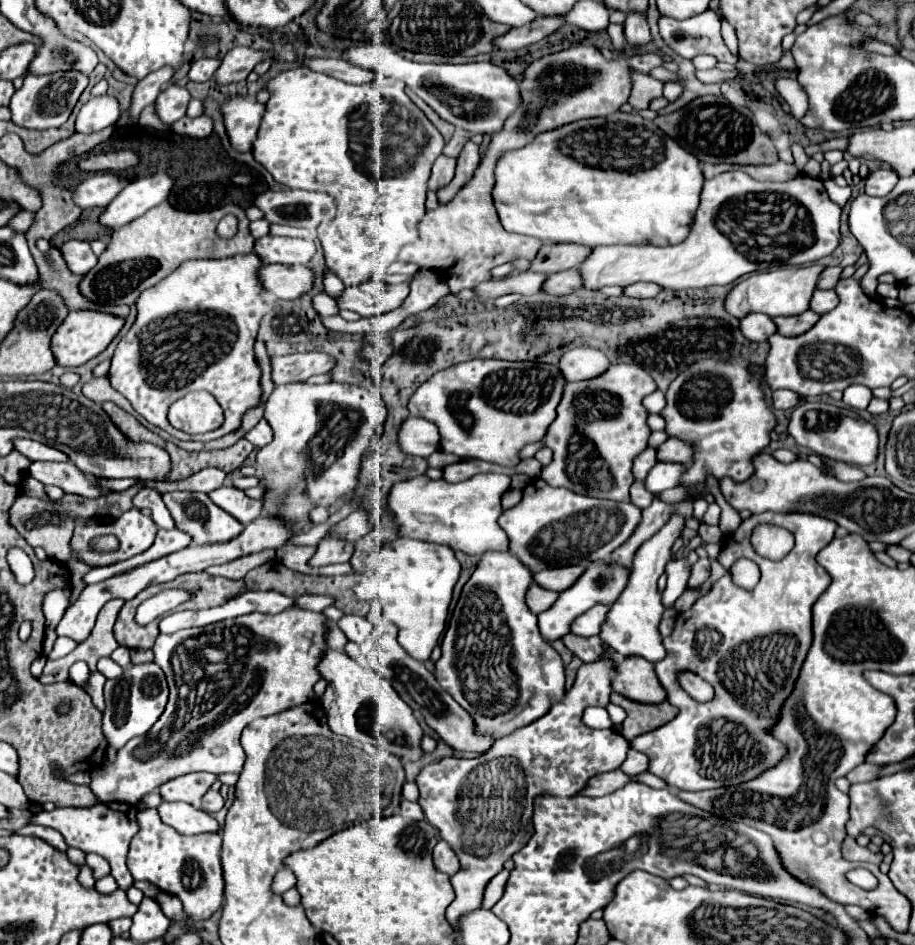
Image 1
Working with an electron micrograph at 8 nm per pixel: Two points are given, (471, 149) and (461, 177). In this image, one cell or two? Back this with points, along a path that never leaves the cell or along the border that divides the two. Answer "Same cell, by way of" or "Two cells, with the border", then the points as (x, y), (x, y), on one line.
Same cell, by way of (468, 165)

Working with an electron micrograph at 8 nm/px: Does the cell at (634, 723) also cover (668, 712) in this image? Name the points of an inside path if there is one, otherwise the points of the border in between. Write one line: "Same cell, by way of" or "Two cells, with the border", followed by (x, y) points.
Same cell, by way of (650, 718)

